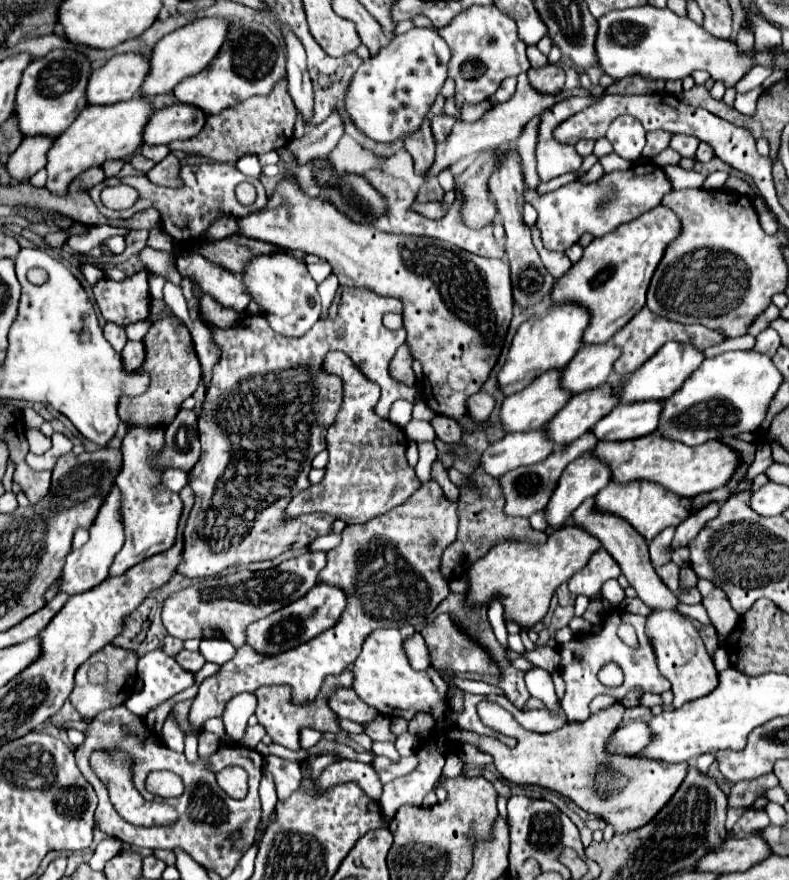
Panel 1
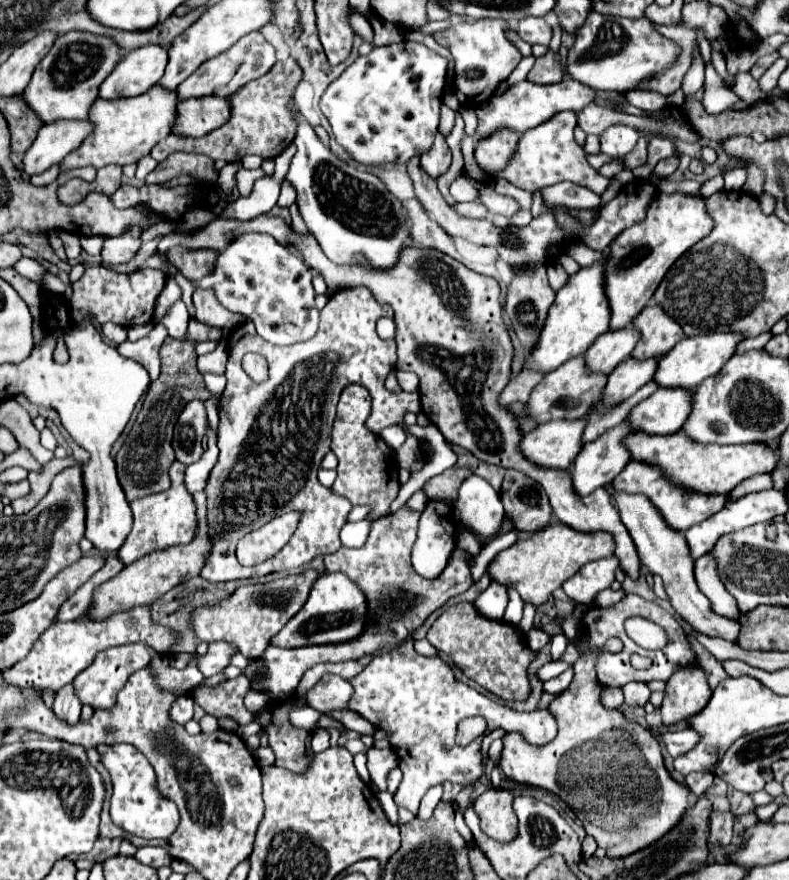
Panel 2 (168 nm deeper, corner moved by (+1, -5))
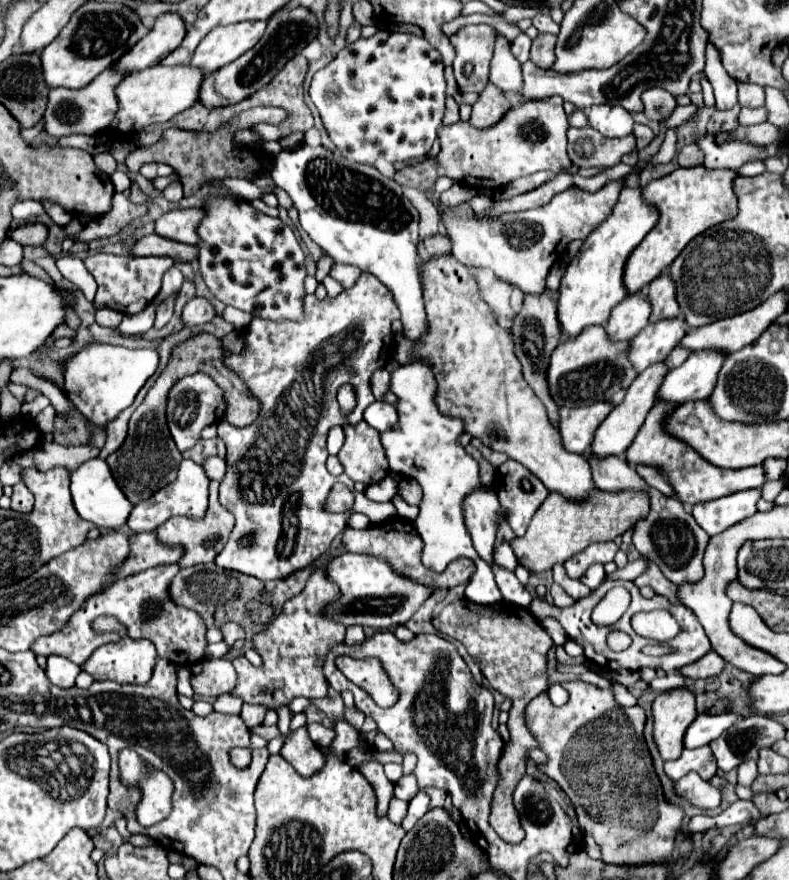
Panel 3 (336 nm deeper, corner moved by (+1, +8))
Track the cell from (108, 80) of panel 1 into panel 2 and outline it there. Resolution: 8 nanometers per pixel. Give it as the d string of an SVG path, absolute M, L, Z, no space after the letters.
M144 45L126 53L114 67L114 71L100 85L102 99L134 97L154 87L166 67L168 53L158 45Z

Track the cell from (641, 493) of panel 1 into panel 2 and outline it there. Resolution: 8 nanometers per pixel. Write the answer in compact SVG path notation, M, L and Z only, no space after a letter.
M630 461L624 471L612 481L612 489L614 493L640 493L646 495L652 505L662 513L662 519L670 525L670 529L678 529L678 531L686 531L690 529L690 525L696 525L700 521L704 521L706 517L718 513L724 503L726 503L726 495L698 495L698 493L686 493L678 487L674 487L658 469L654 469L652 465L642 465L636 461Z

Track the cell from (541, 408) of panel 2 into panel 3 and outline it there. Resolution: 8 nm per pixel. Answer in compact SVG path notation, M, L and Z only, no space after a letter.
M604 326L584 328L574 340L560 342L552 352L548 366L548 386L554 402L558 406L576 408L610 400L618 390L628 388L636 380L638 372L634 372L634 366L626 360L626 348L630 348L630 342L612 342L606 336Z

